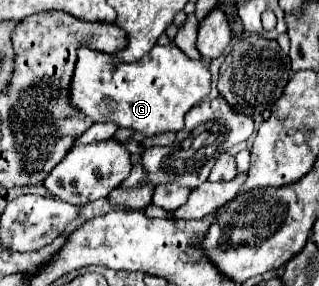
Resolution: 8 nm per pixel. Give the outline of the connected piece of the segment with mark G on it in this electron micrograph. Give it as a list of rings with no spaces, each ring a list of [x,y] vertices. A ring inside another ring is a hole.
[[[169,43],[165,47],[155,45],[147,57],[135,63],[121,63],[113,55],[93,51],[89,47],[79,47],[77,51],[77,65],[71,77],[71,89],[69,89],[69,103],[71,107],[77,107],[85,117],[89,117],[93,123],[105,123],[111,121],[119,129],[131,129],[137,133],[143,133],[145,137],[161,135],[161,133],[177,133],[185,125],[185,115],[191,107],[201,103],[211,91],[211,73],[203,61],[191,61],[187,55],[181,53],[181,49],[175,43]]]

